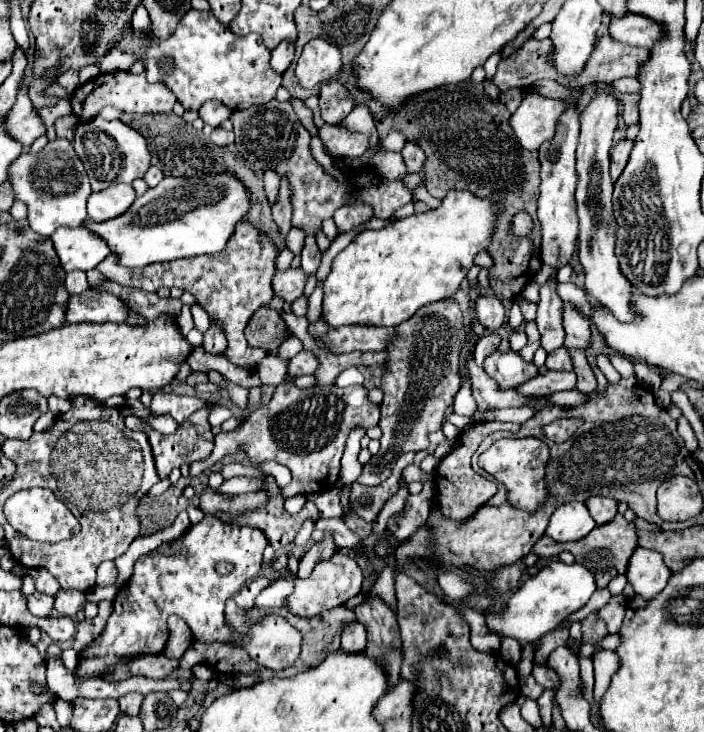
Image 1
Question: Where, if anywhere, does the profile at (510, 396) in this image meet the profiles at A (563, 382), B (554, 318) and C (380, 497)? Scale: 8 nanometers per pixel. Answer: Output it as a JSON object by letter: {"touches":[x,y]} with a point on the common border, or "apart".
{"A":{"touches":[529,394]},"B":"apart","C":"apart"}

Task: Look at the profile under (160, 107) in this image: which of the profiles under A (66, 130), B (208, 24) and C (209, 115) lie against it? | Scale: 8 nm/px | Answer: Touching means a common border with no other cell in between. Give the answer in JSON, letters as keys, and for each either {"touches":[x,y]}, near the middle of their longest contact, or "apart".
{"A":{"touches":[75,117]},"B":{"touches":[161,84]},"C":"apart"}

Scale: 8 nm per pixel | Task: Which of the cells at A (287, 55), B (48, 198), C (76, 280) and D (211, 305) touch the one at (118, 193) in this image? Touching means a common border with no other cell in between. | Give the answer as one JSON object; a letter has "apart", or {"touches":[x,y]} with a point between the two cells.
{"A":"apart","B":{"touches":[86,204]},"C":"apart","D":"apart"}

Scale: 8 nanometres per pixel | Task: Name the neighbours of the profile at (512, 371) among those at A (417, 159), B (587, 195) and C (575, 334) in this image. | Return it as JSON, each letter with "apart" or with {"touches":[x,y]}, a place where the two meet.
{"A":"apart","B":"apart","C":"apart"}

